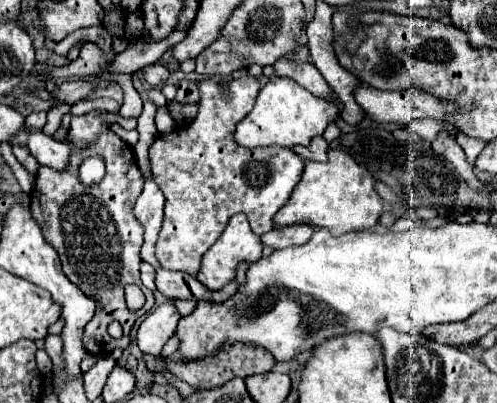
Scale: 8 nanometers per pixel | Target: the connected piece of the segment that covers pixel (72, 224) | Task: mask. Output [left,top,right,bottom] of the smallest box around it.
[31,129,155,357]

